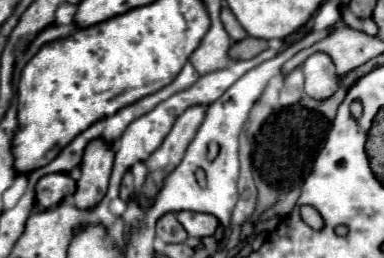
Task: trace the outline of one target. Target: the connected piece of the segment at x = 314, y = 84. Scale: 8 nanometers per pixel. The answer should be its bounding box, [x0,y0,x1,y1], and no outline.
[303,52,339,100]

